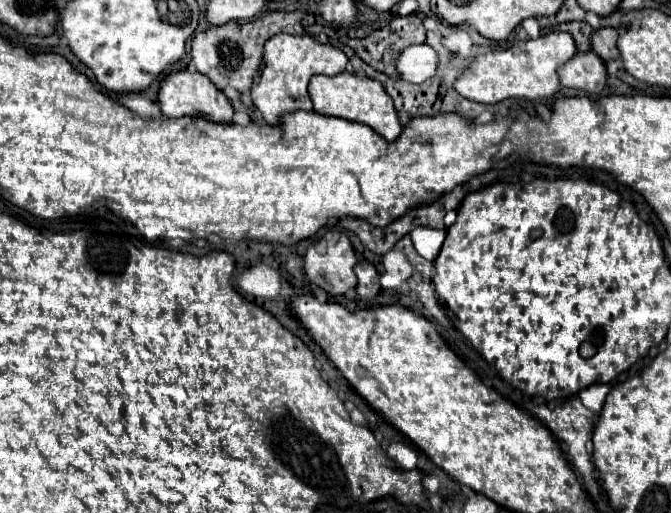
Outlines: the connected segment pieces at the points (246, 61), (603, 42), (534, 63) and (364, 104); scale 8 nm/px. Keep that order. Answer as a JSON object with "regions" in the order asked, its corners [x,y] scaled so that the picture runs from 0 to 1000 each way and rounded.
{"regions":[[[[456,18],[447,21],[411,21],[399,25],[382,41],[370,41],[352,53],[352,41],[343,41],[328,53],[310,53],[301,64],[292,64],[286,76],[286,119],[292,135],[307,146],[325,173],[346,170],[355,181],[376,173],[376,154],[387,135],[393,115],[393,84],[414,64],[441,64],[450,53],[453,33],[462,25]]],[[[900,53],[900,57],[888,60],[882,68],[882,99],[891,103],[900,119],[924,111],[924,99],[918,96],[918,72],[921,72],[921,64],[912,53]]],[[[817,64],[796,80],[775,80],[757,92],[754,99],[712,107],[709,119],[694,135],[677,162],[680,177],[700,193],[721,205],[736,205],[754,193],[784,193],[784,197],[808,197],[823,193],[835,177],[832,135],[861,103],[858,84],[849,64]]],[[[507,142],[498,150],[468,146],[462,154],[459,177],[462,177],[462,193],[468,201],[468,216],[474,216],[477,224],[495,224],[495,228],[548,244],[581,279],[590,275],[599,259],[599,244],[593,236],[593,220],[587,212],[584,193],[575,185],[572,170],[557,154],[534,150],[534,146],[522,146],[522,142]]]]}

